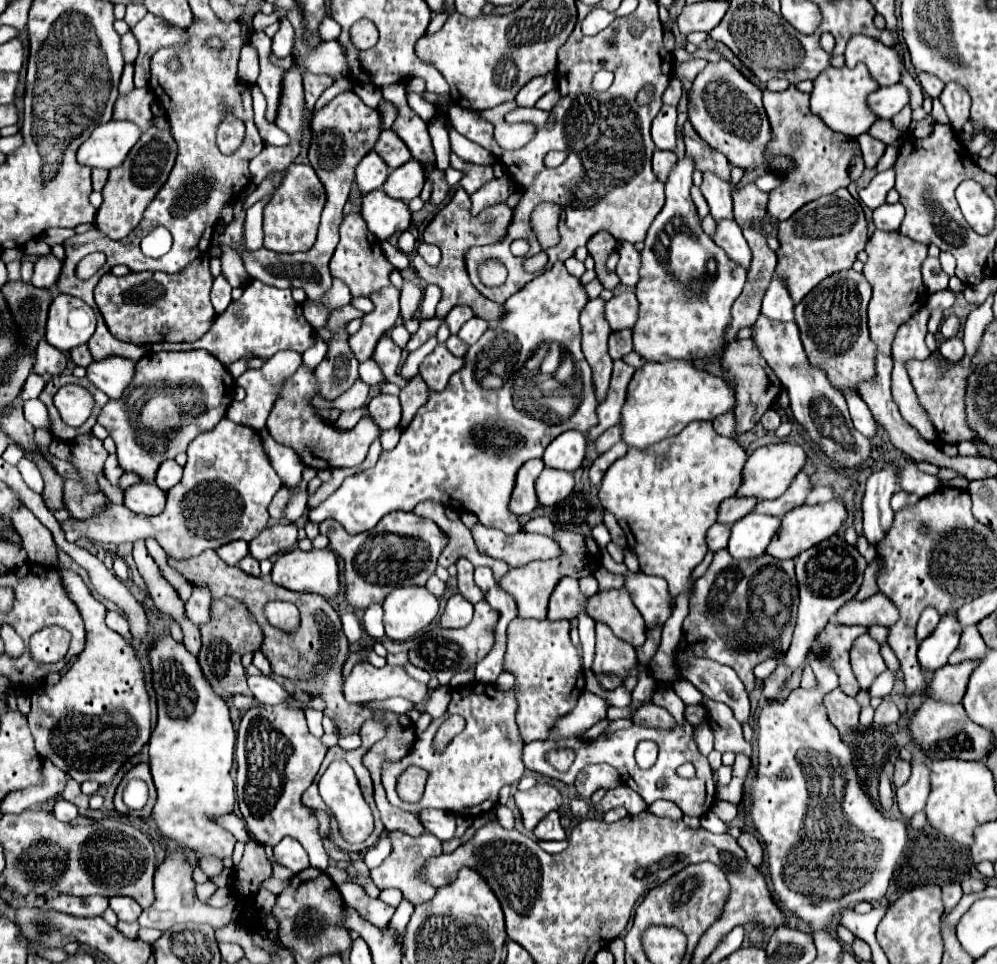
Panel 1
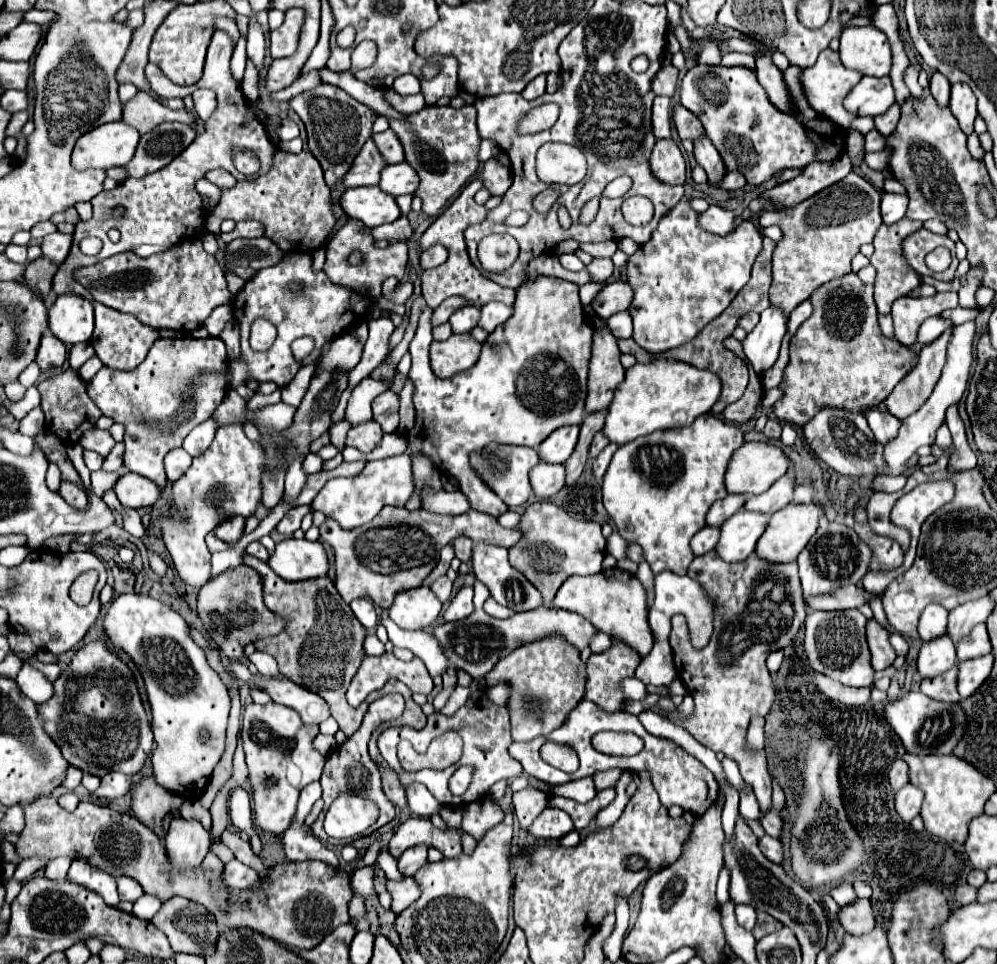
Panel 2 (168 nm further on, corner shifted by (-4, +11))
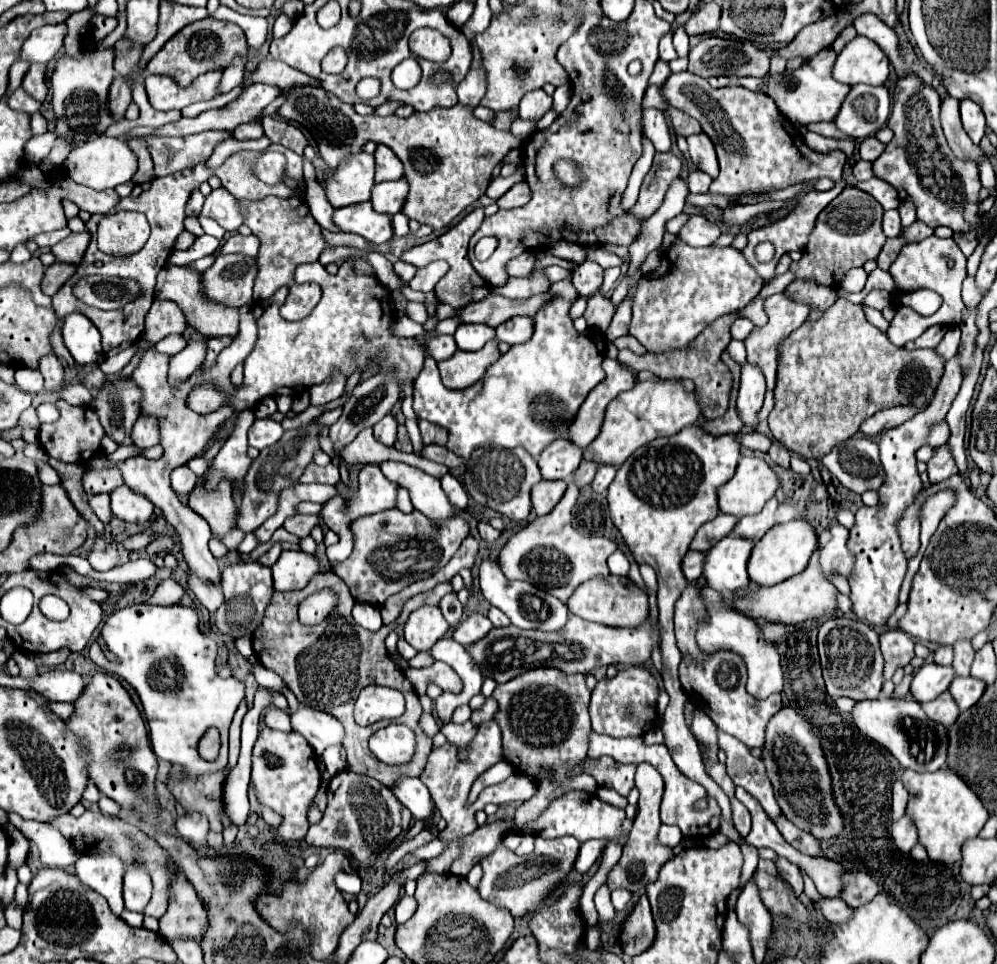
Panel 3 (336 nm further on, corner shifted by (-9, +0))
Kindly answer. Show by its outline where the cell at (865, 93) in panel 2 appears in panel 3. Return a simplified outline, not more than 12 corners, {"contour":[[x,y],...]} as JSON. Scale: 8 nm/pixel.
{"contour":[[851,86],[837,130],[855,140],[887,124],[891,94],[885,86]]}

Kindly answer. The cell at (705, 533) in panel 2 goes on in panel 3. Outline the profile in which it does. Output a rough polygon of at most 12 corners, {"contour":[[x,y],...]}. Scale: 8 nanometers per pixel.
{"contour":[[687,552],[681,570],[689,584],[703,574],[703,552]]}

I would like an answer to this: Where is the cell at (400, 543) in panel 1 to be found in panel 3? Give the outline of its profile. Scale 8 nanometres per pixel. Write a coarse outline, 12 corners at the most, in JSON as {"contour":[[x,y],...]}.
{"contour":[[397,508],[357,518],[331,568],[381,606],[453,558],[469,526]]}

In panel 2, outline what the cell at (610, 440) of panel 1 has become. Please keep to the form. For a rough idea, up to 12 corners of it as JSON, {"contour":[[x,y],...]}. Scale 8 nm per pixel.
{"contour":[[598,431],[590,445],[590,457],[596,457],[610,439]]}

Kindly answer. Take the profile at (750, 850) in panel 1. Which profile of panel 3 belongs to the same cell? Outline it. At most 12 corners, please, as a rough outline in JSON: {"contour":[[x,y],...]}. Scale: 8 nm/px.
{"contour":[[779,858],[777,864],[781,874],[793,892],[803,894],[803,876],[799,868]]}

